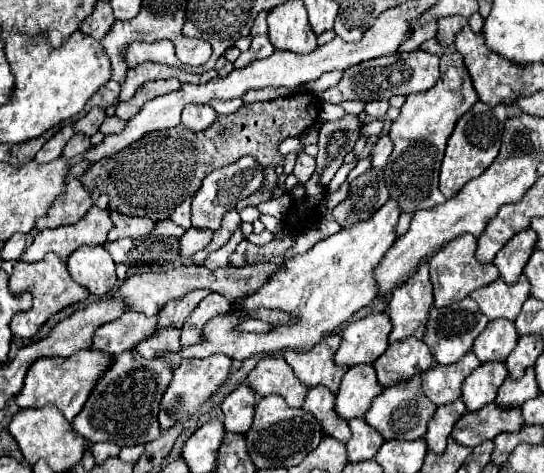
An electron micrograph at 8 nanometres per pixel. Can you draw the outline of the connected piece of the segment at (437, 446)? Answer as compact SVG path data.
M456 400L452 404L438 406L432 420L428 420L428 432L424 436L428 450L434 454L442 454L446 450L446 440L456 424L456 420L466 412L466 406L462 406L462 400Z

